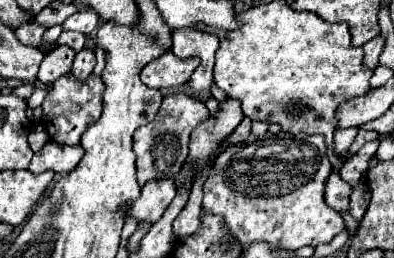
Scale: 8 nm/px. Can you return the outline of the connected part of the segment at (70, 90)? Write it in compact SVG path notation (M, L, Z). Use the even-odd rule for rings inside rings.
M68 73L64 77L60 77L56 83L52 83L50 93L46 95L42 109L42 123L50 135L52 141L56 143L64 143L64 145L76 145L82 137L82 133L88 129L88 125L92 125L94 121L100 119L102 115L102 93L104 93L106 85L100 77L88 77L88 81L74 81L74 77Z

